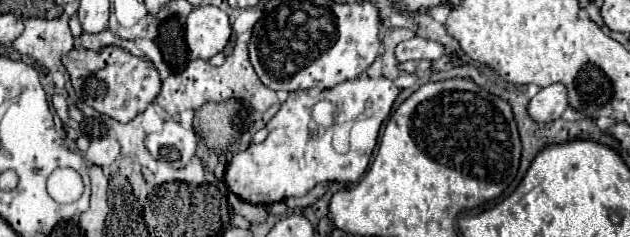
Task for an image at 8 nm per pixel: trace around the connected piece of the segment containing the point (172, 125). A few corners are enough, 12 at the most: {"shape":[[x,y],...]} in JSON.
{"shape":[[175,120],[147,134],[145,146],[157,160],[187,164],[197,134]]}

